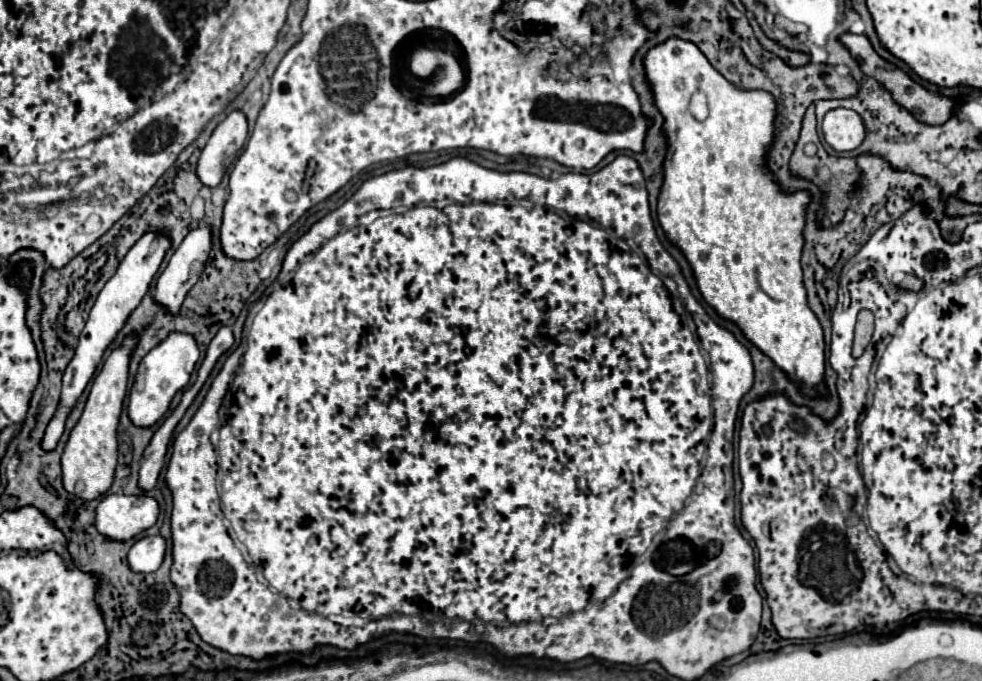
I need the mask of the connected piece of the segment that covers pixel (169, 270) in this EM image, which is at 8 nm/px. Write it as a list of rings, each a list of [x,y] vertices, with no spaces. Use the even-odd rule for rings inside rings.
[[[201,226],[193,232],[187,234],[187,238],[181,242],[181,246],[177,248],[177,252],[173,254],[169,266],[165,268],[165,272],[159,276],[157,284],[155,284],[155,294],[153,294],[153,300],[163,308],[167,310],[169,314],[177,314],[187,292],[191,290],[191,286],[199,280],[199,274],[203,272],[203,266],[209,258],[209,250],[211,250],[211,232],[207,226]]]

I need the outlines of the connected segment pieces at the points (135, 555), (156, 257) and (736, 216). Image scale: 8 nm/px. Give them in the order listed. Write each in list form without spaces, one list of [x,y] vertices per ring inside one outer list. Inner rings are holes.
[[[159,534],[141,538],[129,550],[127,556],[129,568],[137,574],[155,572],[163,562],[163,554],[165,554],[165,540]]]
[[[145,234],[131,250],[129,254],[123,258],[123,262],[119,264],[115,276],[105,284],[105,288],[99,292],[97,296],[97,302],[95,306],[91,308],[89,312],[89,320],[79,336],[79,344],[77,344],[77,350],[75,350],[75,356],[73,360],[69,362],[65,374],[63,374],[63,390],[61,390],[61,400],[59,400],[59,406],[57,406],[57,412],[55,416],[51,418],[51,422],[47,424],[45,428],[45,434],[43,434],[43,440],[41,440],[41,446],[43,450],[51,452],[55,450],[59,438],[63,436],[63,430],[65,430],[65,420],[67,416],[71,414],[71,410],[75,408],[79,396],[83,394],[83,390],[87,388],[89,380],[93,378],[93,372],[97,368],[97,364],[101,362],[103,358],[103,352],[107,350],[107,346],[115,340],[115,336],[121,332],[121,328],[125,326],[129,314],[139,306],[141,298],[147,294],[149,290],[149,284],[155,276],[155,272],[159,270],[159,264],[165,256],[165,252],[169,250],[171,242],[167,236],[161,236],[161,234]]]
[[[675,36],[667,38],[665,42],[661,42],[659,46],[651,48],[645,58],[643,58],[643,64],[645,64],[645,78],[653,90],[653,100],[655,100],[655,106],[657,110],[661,112],[663,116],[663,126],[661,130],[665,132],[665,138],[667,138],[667,144],[665,144],[665,160],[663,160],[663,186],[661,186],[661,192],[659,192],[659,200],[657,200],[657,218],[659,218],[659,224],[663,226],[667,238],[677,244],[683,254],[687,256],[689,264],[693,266],[693,272],[695,272],[695,278],[697,278],[697,284],[699,284],[699,290],[705,298],[705,302],[725,320],[731,320],[733,324],[739,326],[739,330],[743,332],[743,336],[753,344],[757,346],[763,354],[767,354],[775,366],[779,366],[779,370],[783,370],[791,382],[795,382],[799,386],[799,390],[809,396],[809,398],[821,398],[821,396],[827,396],[829,390],[827,390],[827,384],[825,384],[825,340],[823,340],[823,328],[817,320],[817,316],[811,312],[811,308],[807,306],[807,294],[805,294],[805,286],[803,286],[803,272],[801,272],[801,248],[803,248],[803,236],[801,236],[801,230],[803,230],[803,224],[805,224],[805,206],[807,202],[811,200],[809,192],[797,192],[797,194],[783,194],[781,188],[773,182],[773,176],[767,172],[767,168],[763,166],[765,164],[765,156],[767,156],[767,148],[771,146],[771,140],[773,140],[773,120],[775,120],[775,100],[769,92],[763,92],[763,90],[743,90],[743,88],[737,88],[733,86],[729,80],[725,80],[711,64],[709,60],[705,58],[705,54],[689,40],[679,40]],[[695,92],[705,92],[707,96],[707,108],[709,108],[709,114],[703,122],[699,122],[691,110],[689,110],[689,104],[691,104],[691,96]]]

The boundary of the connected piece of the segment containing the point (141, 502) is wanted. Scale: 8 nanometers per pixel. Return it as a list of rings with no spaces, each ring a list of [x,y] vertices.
[[[109,494],[97,506],[95,526],[107,540],[125,542],[151,528],[157,516],[159,506],[149,496]]]

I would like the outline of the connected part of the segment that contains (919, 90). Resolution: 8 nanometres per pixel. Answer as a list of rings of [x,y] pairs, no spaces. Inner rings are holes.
[[[847,32],[847,34],[841,34],[841,36],[839,36],[839,42],[841,42],[841,44],[849,50],[849,54],[859,62],[863,74],[875,78],[875,80],[895,98],[895,102],[899,102],[899,106],[903,106],[905,110],[909,110],[909,112],[915,116],[915,120],[919,120],[919,122],[923,122],[923,124],[929,124],[929,126],[939,126],[939,124],[943,124],[943,122],[949,120],[955,102],[949,100],[949,98],[943,98],[943,96],[939,96],[939,94],[935,94],[935,92],[927,92],[921,84],[913,82],[901,68],[897,68],[897,66],[885,62],[881,56],[877,56],[877,54],[873,52],[869,40],[867,40],[863,34],[849,34],[849,32]]]

